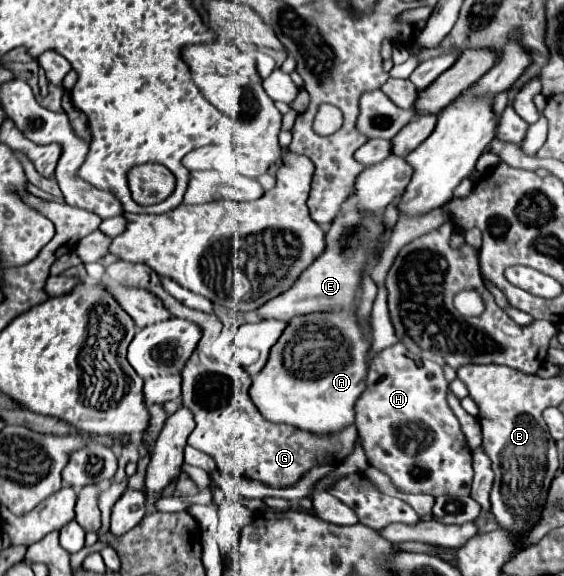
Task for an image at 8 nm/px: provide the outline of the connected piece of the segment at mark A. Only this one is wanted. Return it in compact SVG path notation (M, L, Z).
M318 312L310 316L298 316L290 320L282 340L270 350L266 366L258 372L250 386L250 398L260 410L260 414L276 424L294 424L296 428L316 432L316 434L334 434L350 424L354 424L354 404L366 388L368 372L368 352L370 340L366 330L358 324L356 314L348 312Z

